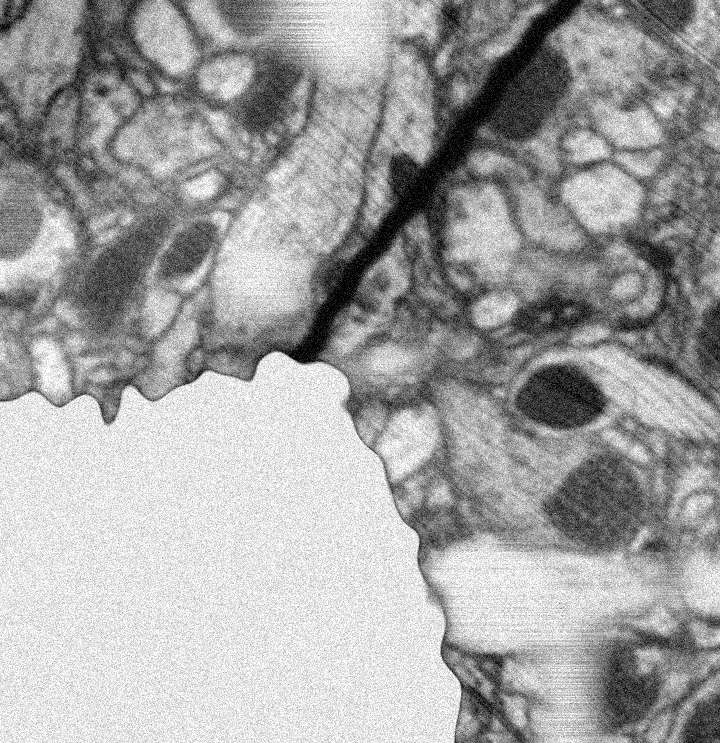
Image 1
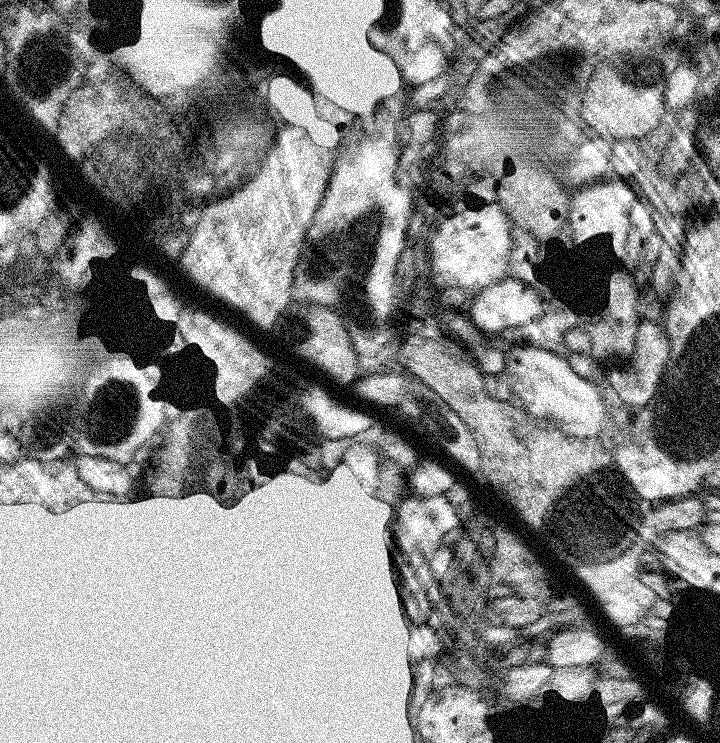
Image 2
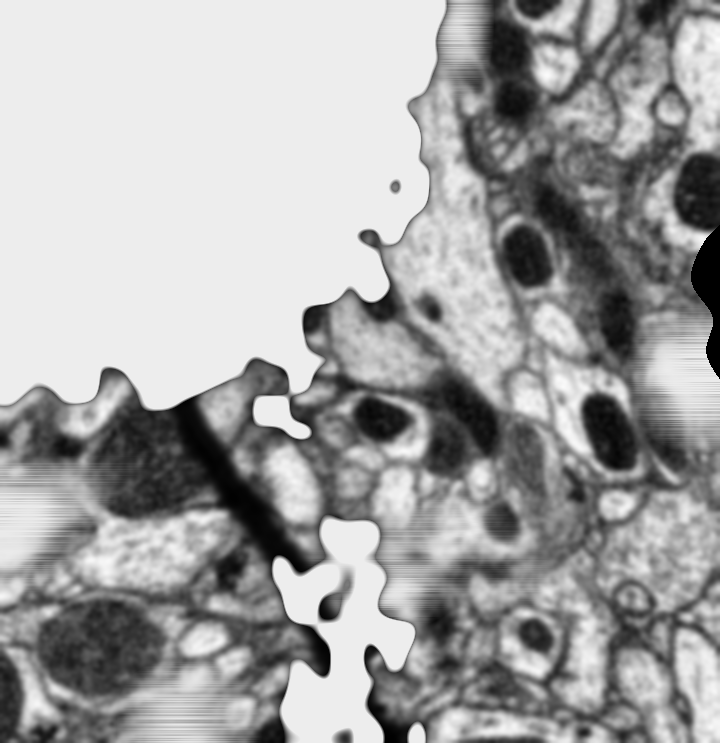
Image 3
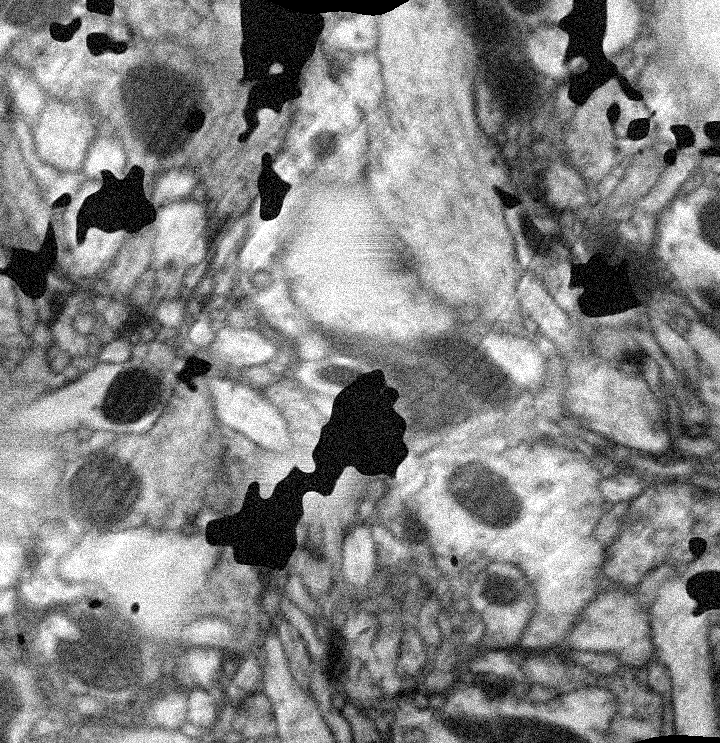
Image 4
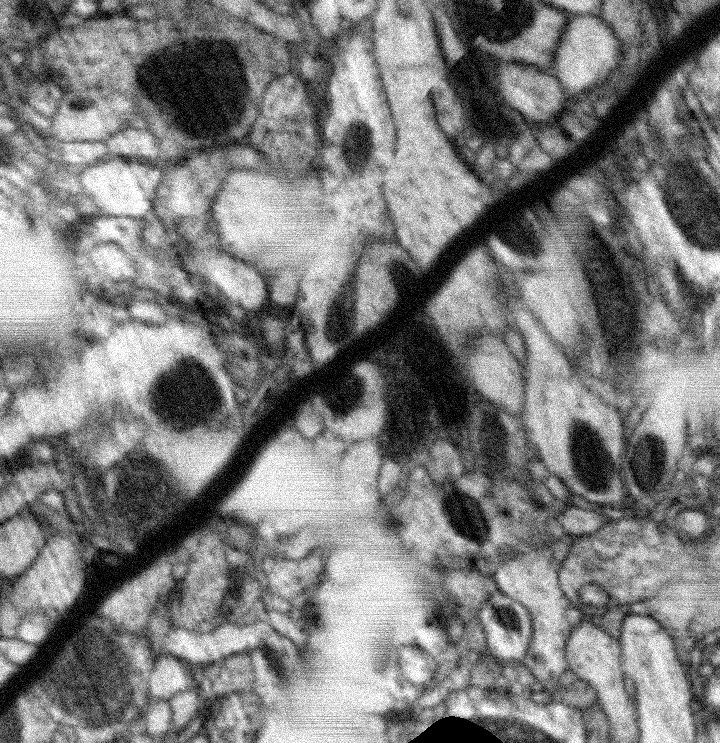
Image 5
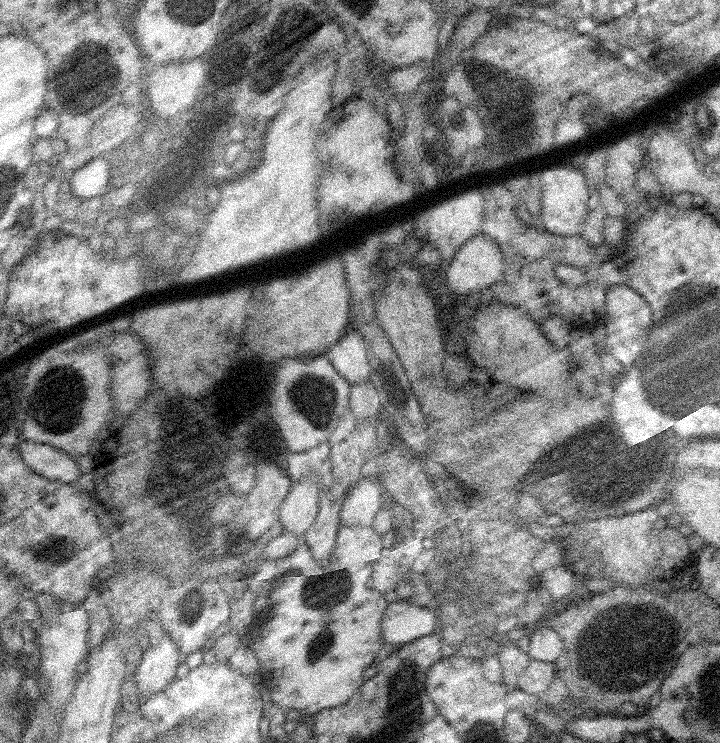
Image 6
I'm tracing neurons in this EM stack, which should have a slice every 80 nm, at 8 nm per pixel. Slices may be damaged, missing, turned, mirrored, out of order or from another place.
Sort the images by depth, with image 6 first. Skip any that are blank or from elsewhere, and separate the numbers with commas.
6, 2, 3, 5, 1, 4

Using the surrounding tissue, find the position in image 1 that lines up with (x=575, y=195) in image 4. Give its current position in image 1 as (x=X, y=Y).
(x=183, y=197)

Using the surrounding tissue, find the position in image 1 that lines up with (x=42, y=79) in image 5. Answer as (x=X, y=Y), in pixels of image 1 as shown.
(x=660, y=78)

